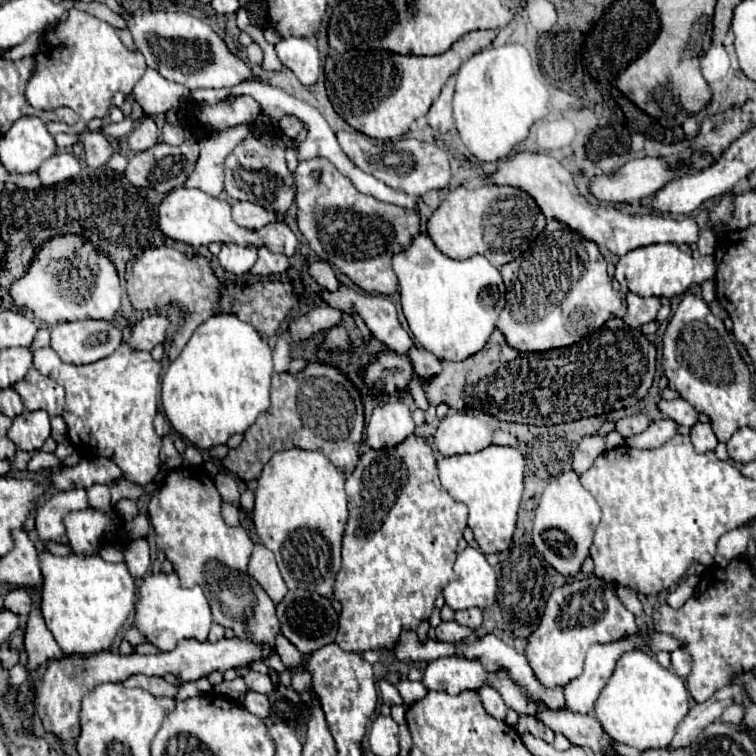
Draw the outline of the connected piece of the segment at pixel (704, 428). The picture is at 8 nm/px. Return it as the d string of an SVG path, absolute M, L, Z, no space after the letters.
M695 423L691 427L691 443L695 447L695 453L707 453L713 451L717 447L717 437L715 433L711 433L711 425L709 423Z

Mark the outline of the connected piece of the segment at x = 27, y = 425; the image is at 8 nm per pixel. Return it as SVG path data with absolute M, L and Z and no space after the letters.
M23 411L19 417L13 419L13 425L7 437L17 445L21 451L39 451L45 439L51 435L49 415L45 411Z

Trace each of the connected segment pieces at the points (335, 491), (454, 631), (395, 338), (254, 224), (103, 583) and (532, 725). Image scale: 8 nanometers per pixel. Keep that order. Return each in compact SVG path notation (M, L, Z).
M277 451L263 467L255 489L253 523L261 543L275 553L289 589L307 589L331 597L335 573L341 565L341 539L349 515L343 485L343 473L321 451Z
M441 621L435 627L435 633L437 633L437 639L439 641L461 641L461 639L469 637L473 633L473 629L461 627L455 621Z
M339 283L337 291L321 289L321 291L319 291L319 297L321 297L327 305L337 307L337 309L341 309L343 313L349 313L349 315L357 313L357 315L361 315L361 319L365 321L365 325L369 327L369 331L373 333L373 337L377 337L387 349L395 351L397 355L407 355L407 351L415 345L413 339L409 337L409 333L403 331L403 327L401 327L401 323L399 323L399 319L397 319L397 309L395 309L395 305L389 301L389 297L385 297L385 295L371 295L371 293L357 293L355 289L343 285L343 283Z
M237 201L237 203L233 203L233 221L247 229L261 229L261 227L277 221L277 215L257 203Z
M41 553L41 571L45 577L43 583L43 601L41 613L47 623L47 629L53 633L55 641L67 655L87 655L97 651L107 651L121 629L127 625L131 613L135 611L135 583L127 571L125 563L107 563L101 557L93 555L75 555L75 557L55 557L51 553Z
M521 715L516 727L517 731L519 731L519 733L531 732L531 735L541 737L543 741L553 743L553 731L551 731L547 725L543 725L543 723L541 723L538 719L530 718L533 718L533 715Z

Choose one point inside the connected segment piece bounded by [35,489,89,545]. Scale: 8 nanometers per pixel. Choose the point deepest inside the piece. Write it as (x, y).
(49, 520)

